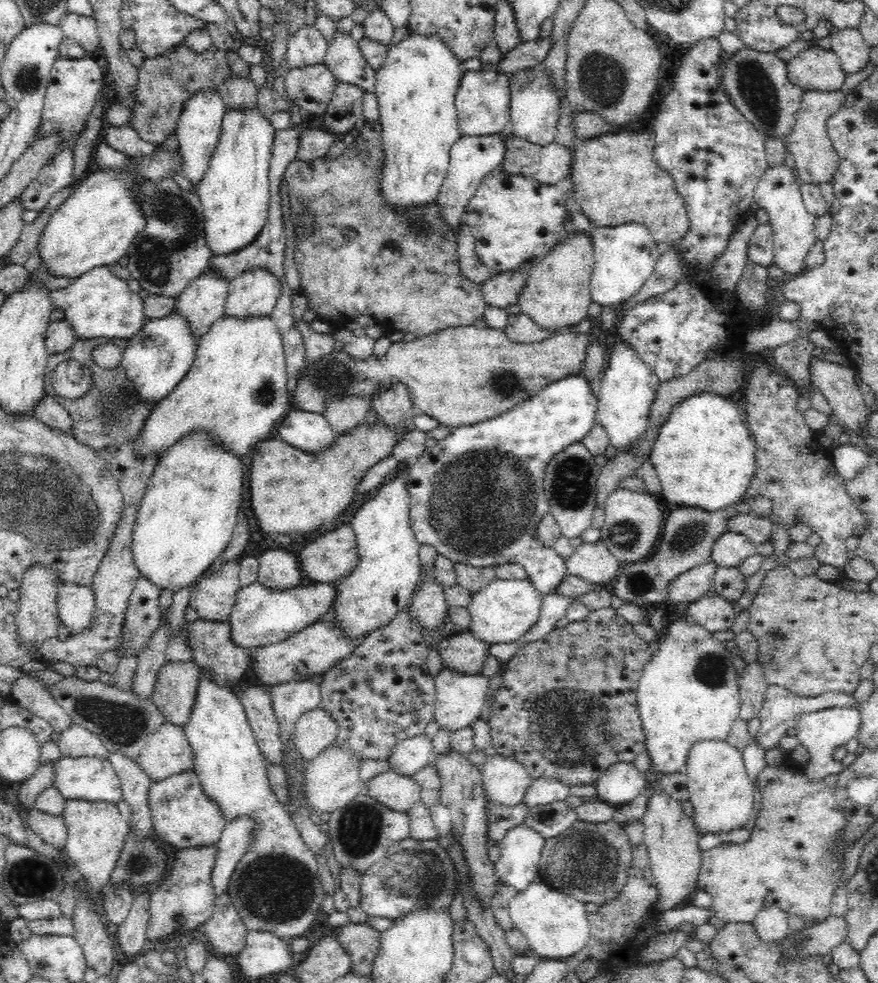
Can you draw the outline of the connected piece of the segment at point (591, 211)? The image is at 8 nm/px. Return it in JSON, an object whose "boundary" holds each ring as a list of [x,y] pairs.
{"boundary":[[[646,132],[608,133],[591,139],[577,139],[572,155],[571,172],[574,181],[574,198],[590,222],[598,226],[618,226],[629,222],[646,225],[651,237],[661,247],[679,242],[690,232],[690,217],[684,197],[680,195],[674,177],[662,169],[654,159],[654,140]]]}

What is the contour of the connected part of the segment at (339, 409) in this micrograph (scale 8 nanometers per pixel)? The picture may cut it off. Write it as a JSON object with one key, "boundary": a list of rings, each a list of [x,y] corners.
{"boundary":[[[344,397],[332,400],[323,415],[337,435],[350,434],[350,430],[366,422],[366,416],[372,407],[369,398]]]}

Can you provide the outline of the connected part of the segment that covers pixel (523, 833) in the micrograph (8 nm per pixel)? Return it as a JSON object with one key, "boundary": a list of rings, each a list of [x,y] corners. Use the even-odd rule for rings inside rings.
{"boundary":[[[522,823],[508,830],[506,837],[499,843],[499,846],[500,858],[498,858],[498,863],[495,865],[495,874],[500,881],[510,887],[514,886],[516,892],[526,890],[534,880],[540,877],[540,858],[542,858],[545,848],[545,839],[536,833],[536,830]]]}

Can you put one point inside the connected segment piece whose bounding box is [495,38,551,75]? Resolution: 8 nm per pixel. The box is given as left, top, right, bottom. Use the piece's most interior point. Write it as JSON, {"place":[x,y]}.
{"place":[525,55]}

